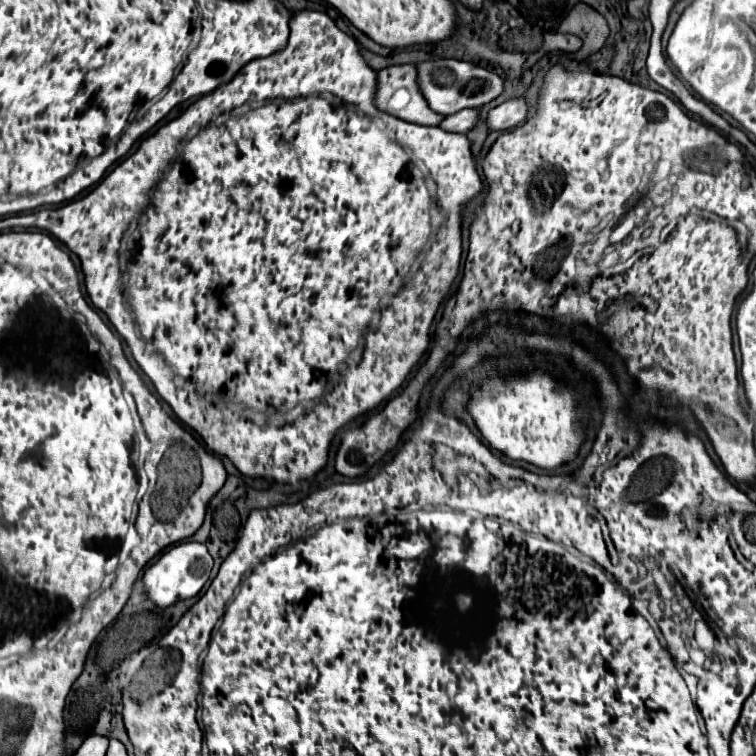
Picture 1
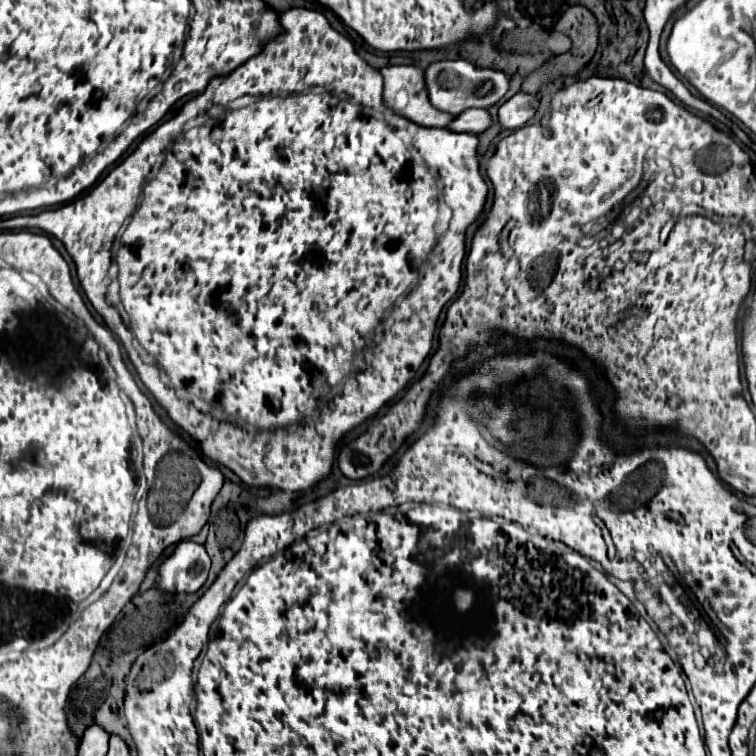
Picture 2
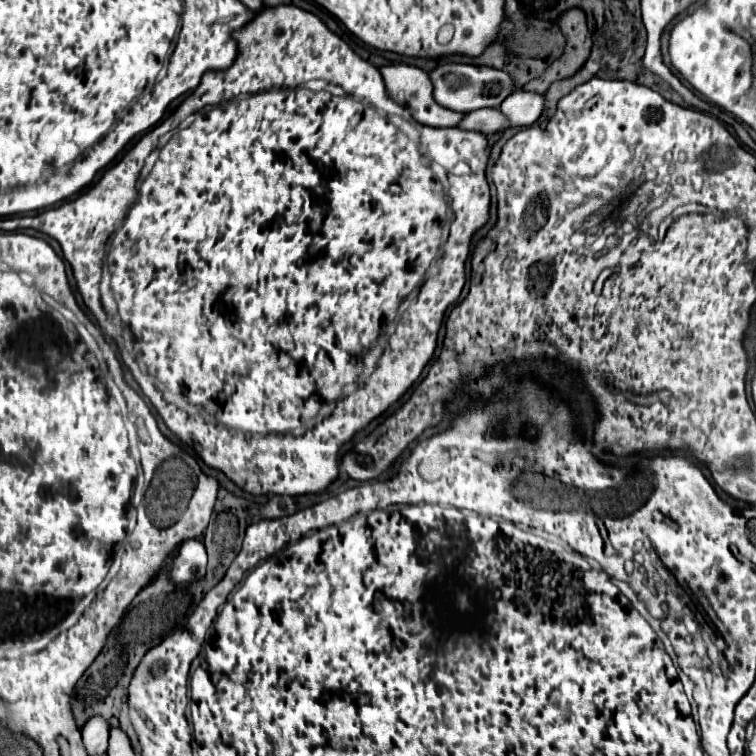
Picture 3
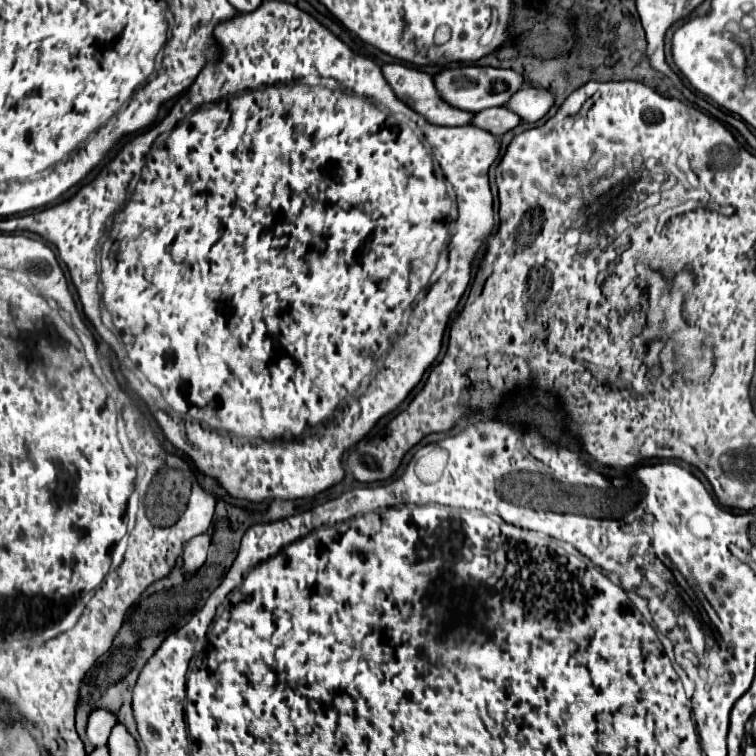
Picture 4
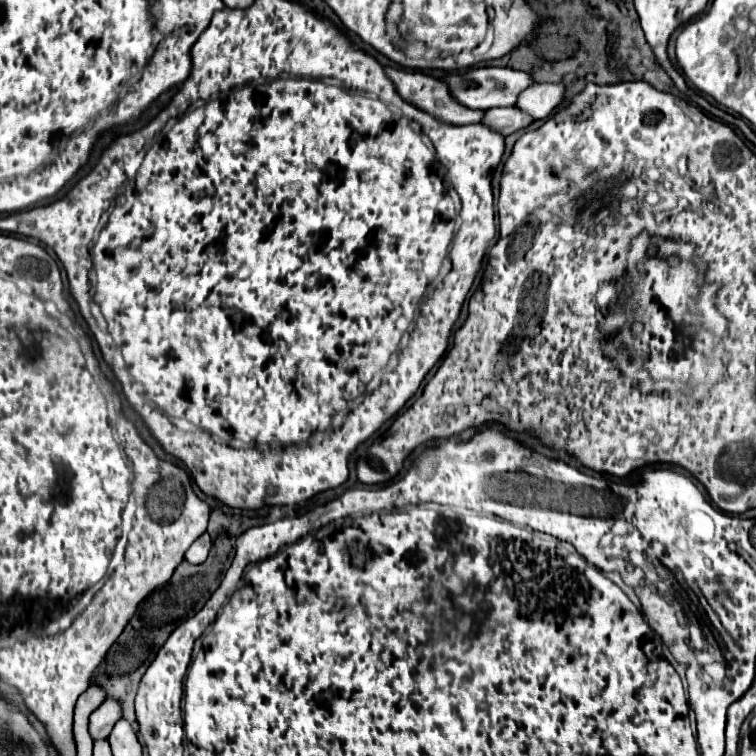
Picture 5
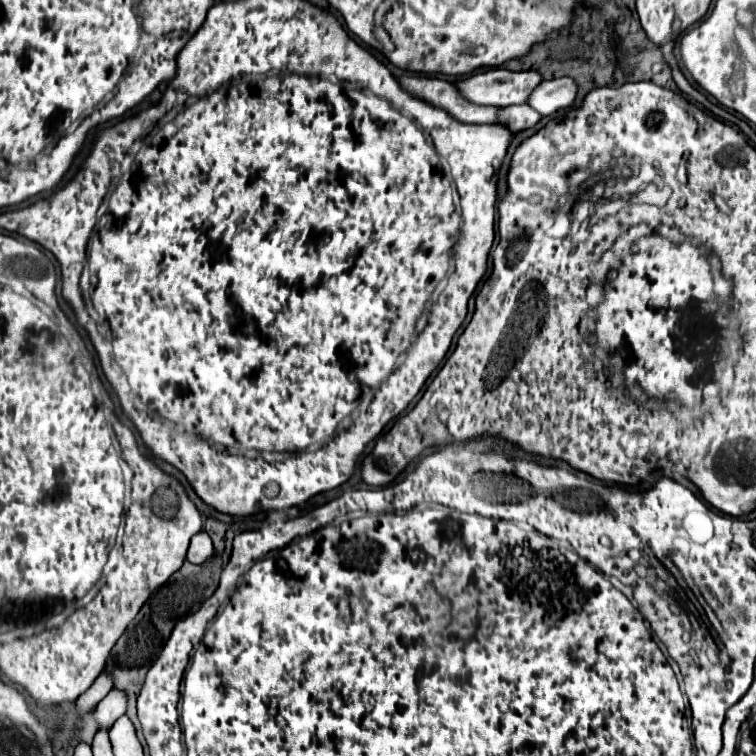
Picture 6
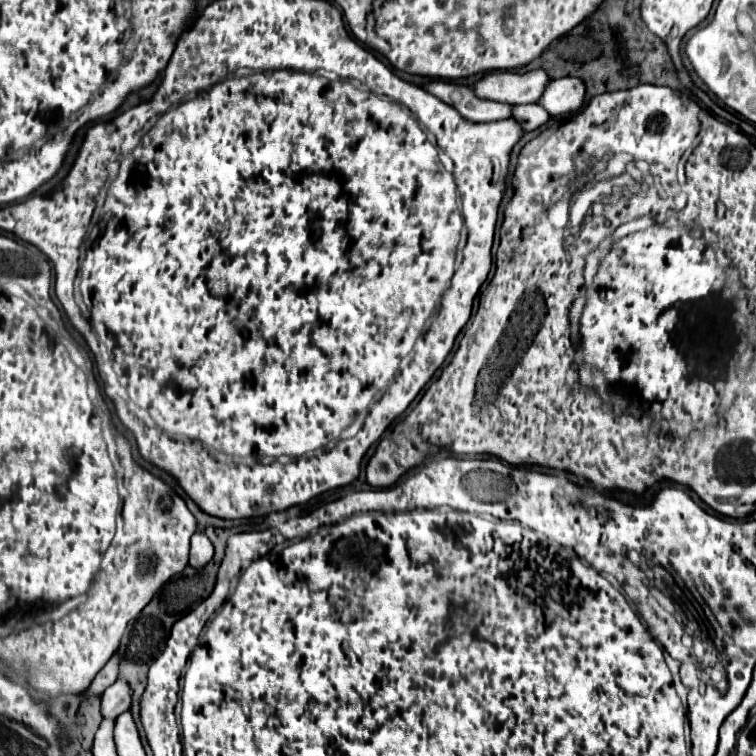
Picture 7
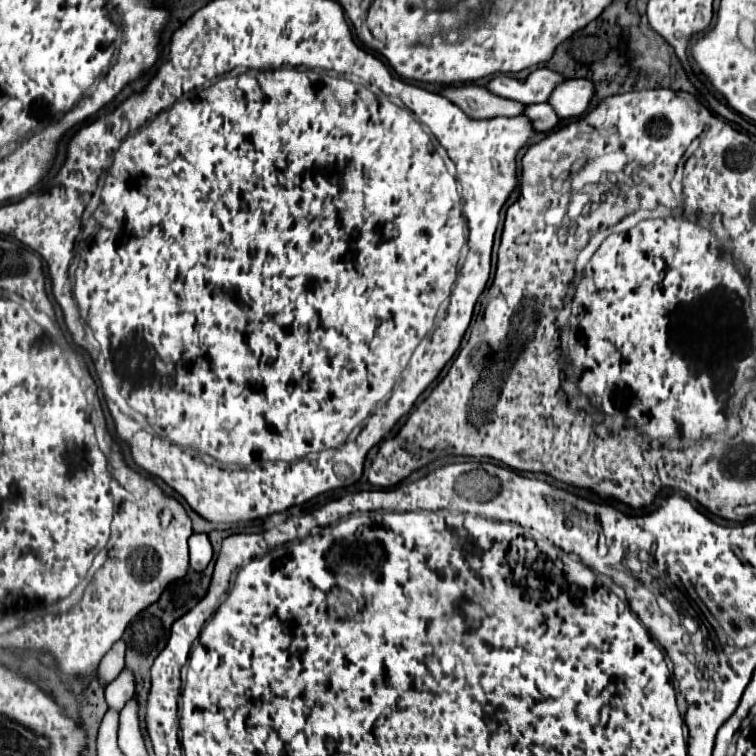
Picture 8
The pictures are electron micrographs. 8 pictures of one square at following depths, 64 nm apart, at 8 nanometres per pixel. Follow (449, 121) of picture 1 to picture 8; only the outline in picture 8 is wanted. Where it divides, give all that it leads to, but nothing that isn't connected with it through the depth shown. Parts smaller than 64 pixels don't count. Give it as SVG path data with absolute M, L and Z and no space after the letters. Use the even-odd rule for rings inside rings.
M534 104L534 106L526 106L524 114L532 120L534 130L538 132L550 132L556 128L556 124L560 122L558 114L554 112L554 108L550 104Z

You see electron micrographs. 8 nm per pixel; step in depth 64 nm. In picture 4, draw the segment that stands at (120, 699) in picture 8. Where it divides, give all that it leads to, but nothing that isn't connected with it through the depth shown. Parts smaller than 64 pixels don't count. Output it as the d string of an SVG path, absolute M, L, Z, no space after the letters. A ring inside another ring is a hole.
M92 710L88 718L88 730L86 736L92 742L92 746L104 746L108 742L110 730L116 726L118 718L110 714L110 710Z

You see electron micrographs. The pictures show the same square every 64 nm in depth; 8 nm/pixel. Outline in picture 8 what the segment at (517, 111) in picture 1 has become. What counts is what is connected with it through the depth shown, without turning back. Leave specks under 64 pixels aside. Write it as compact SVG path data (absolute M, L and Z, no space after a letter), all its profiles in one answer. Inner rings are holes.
M566 80L552 92L548 104L556 110L560 118L578 118L588 110L594 94L596 88L590 80Z

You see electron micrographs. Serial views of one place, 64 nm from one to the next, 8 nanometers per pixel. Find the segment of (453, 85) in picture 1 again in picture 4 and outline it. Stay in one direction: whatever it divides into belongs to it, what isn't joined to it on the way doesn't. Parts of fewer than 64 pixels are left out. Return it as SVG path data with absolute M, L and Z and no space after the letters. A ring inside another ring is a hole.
M460 66L460 68L444 68L440 74L434 78L438 94L452 106L470 110L470 112L480 112L492 106L504 106L510 102L512 94L518 92L524 86L524 76L514 72L514 70L504 70L504 68L488 68L488 66Z

